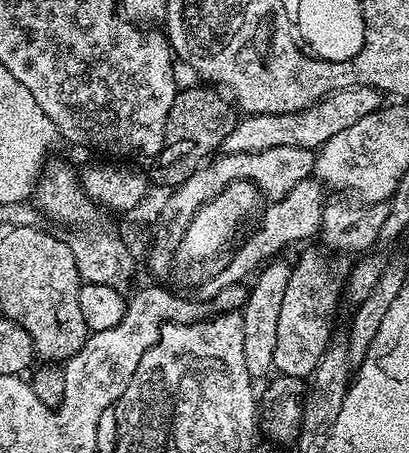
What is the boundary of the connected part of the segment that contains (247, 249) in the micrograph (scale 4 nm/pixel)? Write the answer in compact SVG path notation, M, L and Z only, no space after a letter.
M309 178L298 182L298 186L294 186L294 190L290 190L290 194L286 194L282 199L271 201L259 217L259 220L261 219L260 228L254 229L255 227L253 227L241 239L240 249L232 255L228 265L216 276L201 285L198 289L199 295L214 298L221 289L237 285L240 279L246 277L249 273L250 276L262 265L277 257L282 248L296 244L299 240L308 240L311 236L315 237L319 233L320 223L324 220L326 197L324 197L323 191L325 192L325 189L322 187L321 181Z

